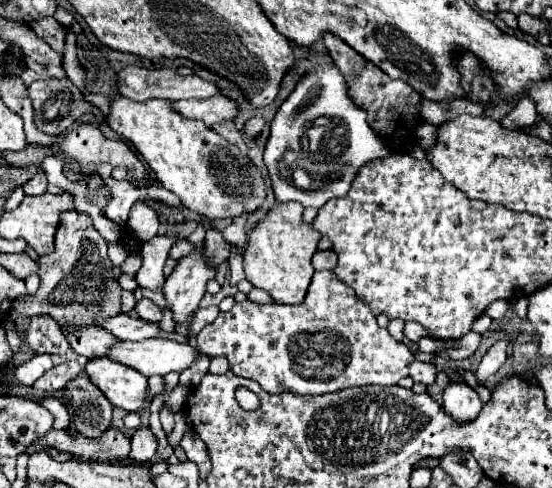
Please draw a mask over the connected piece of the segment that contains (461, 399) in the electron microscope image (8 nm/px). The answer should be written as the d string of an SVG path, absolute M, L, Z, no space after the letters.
M451 382L443 392L443 410L457 422L467 424L479 416L483 402L465 382Z

